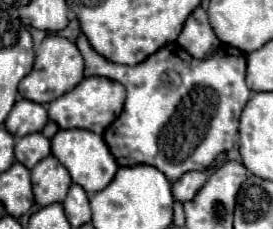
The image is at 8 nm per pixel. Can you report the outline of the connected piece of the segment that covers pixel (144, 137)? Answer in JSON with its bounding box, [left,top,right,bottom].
[75,33,251,181]

